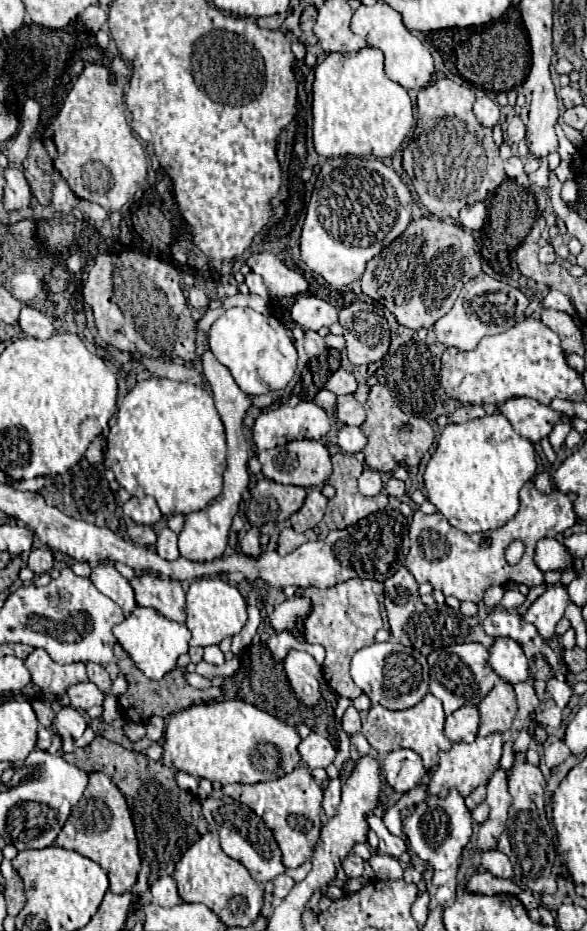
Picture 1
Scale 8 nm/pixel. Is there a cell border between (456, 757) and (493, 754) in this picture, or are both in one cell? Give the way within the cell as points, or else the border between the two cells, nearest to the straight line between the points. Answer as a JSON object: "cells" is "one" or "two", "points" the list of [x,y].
{"cells":"one","points":[[479,765],[493,756]]}

